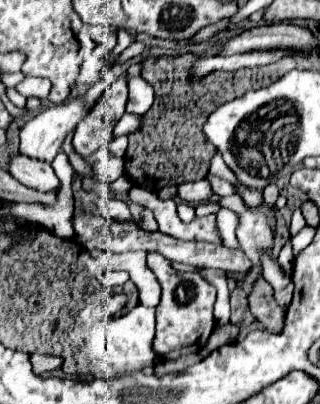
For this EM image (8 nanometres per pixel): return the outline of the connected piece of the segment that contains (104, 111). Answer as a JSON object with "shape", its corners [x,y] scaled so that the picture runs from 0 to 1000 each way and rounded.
{"shape":[[[366,193],[297,252],[291,272],[234,317],[228,361],[253,386],[284,386],[334,342],[347,342],[353,312],[391,282],[397,257],[397,193]]]}

